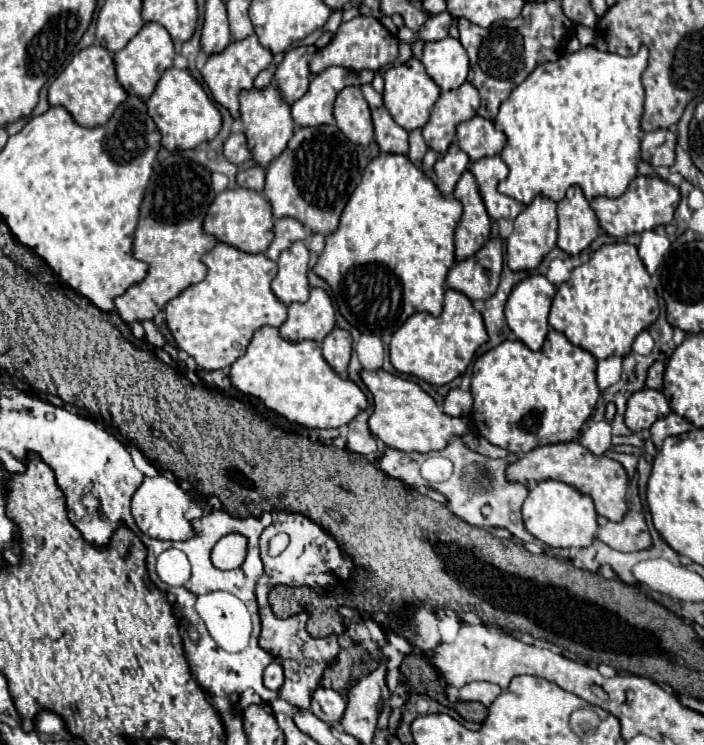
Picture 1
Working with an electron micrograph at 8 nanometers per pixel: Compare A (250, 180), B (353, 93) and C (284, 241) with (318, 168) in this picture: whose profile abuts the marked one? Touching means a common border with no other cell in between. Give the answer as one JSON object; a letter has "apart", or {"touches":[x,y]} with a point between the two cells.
{"A":{"touches":[264,179]},"B":{"touches":[344,135]},"C":{"touches":[295,219]}}

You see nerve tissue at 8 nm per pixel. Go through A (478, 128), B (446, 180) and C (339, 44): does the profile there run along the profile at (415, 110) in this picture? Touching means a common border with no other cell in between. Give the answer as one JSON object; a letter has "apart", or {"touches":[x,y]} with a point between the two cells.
{"A":"apart","B":"apart","C":{"touches":[383,83]}}

